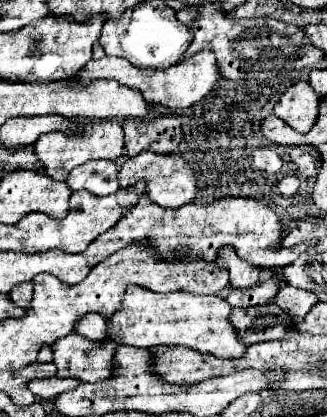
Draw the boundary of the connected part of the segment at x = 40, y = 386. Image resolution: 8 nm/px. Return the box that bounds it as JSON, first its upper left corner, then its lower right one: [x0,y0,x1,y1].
[27,377,83,399]

